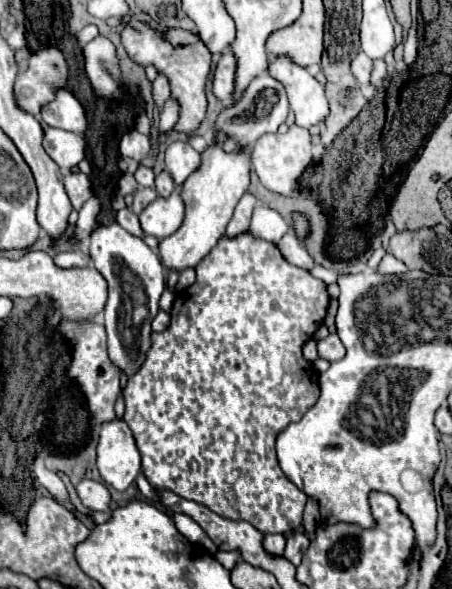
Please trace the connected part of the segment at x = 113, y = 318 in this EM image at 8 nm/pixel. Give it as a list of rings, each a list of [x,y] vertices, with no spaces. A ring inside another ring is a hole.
[[[118,223],[98,227],[92,233],[90,257],[96,271],[108,281],[108,301],[104,307],[104,327],[108,333],[110,361],[126,375],[134,375],[146,361],[152,345],[150,323],[160,311],[158,301],[164,291],[164,267],[142,239],[130,235]]]

